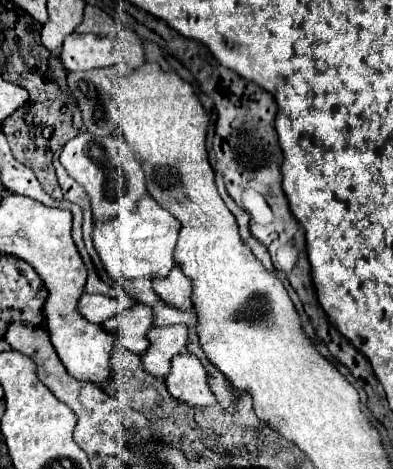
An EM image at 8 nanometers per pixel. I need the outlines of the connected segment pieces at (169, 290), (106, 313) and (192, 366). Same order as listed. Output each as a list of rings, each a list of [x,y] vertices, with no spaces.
[[[174,266],[166,278],[152,280],[156,294],[162,296],[164,302],[176,306],[180,310],[192,310],[192,280],[184,276],[180,266]]]
[[[84,294],[78,302],[78,310],[84,314],[84,318],[88,318],[90,322],[102,324],[108,318],[112,318],[114,314],[134,306],[136,300],[130,298],[128,294],[120,294],[118,298],[112,296],[102,296],[102,294]]]
[[[180,354],[172,358],[172,370],[166,378],[168,392],[190,406],[210,406],[216,402],[210,386],[208,374],[202,362],[192,354]]]

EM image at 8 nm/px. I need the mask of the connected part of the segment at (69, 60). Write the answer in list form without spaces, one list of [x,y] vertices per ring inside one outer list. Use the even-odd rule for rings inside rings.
[[[70,34],[62,48],[60,56],[66,70],[92,70],[114,64],[112,42],[96,34]]]

